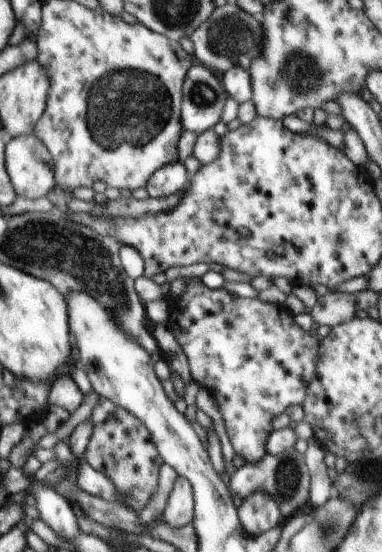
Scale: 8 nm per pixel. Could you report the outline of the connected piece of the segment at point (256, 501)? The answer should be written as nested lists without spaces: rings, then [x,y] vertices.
[[[255,491],[253,495],[244,498],[237,513],[243,529],[250,536],[267,533],[283,521],[277,500],[263,491]]]

